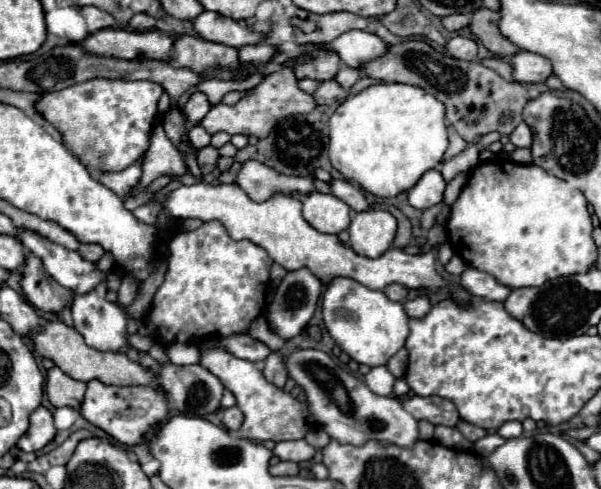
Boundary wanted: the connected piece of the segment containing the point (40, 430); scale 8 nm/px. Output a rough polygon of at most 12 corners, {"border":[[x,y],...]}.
{"border":[[45,407],[31,413],[27,433],[17,441],[25,453],[43,449],[57,433]]}

